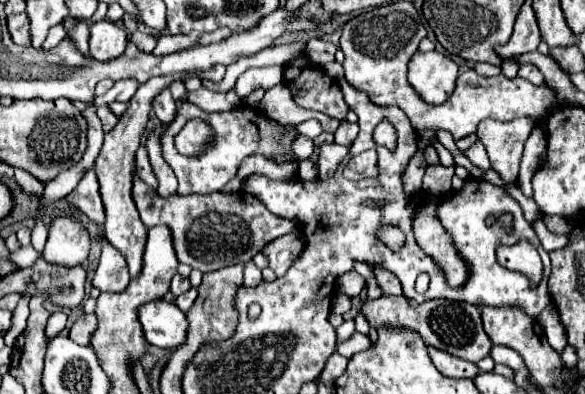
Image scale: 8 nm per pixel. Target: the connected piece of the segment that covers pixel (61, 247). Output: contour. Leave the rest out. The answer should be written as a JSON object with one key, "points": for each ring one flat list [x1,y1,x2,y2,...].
{"points":[[55,218,49,226,49,238,43,250,43,258,49,264,77,266,85,264,89,256,89,232,81,222,73,218]]}

